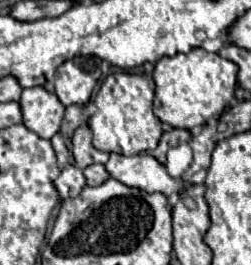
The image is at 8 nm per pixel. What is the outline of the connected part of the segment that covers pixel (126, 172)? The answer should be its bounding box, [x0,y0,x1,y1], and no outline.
[105,153,185,197]

